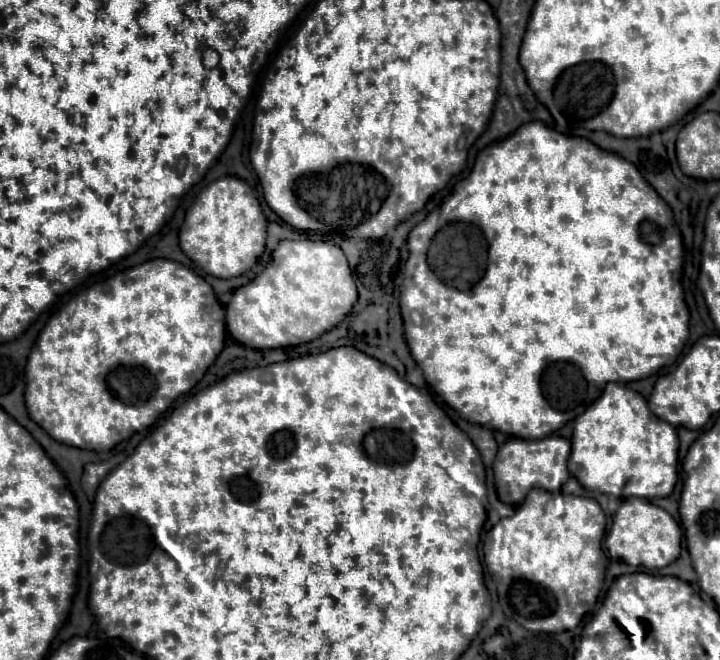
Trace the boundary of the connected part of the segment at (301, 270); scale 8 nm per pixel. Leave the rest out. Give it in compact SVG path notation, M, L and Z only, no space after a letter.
M281 240L267 268L247 286L241 286L227 304L227 328L231 336L255 350L289 348L311 342L335 328L357 302L357 286L339 246L321 240Z

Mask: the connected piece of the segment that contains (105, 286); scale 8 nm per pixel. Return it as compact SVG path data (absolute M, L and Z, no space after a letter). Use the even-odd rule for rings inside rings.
M157 258L157 260L149 260L141 266L135 266L119 276L113 276L101 284L95 284L93 288L87 288L83 292L79 292L75 298L71 298L51 320L49 324L43 328L43 332L39 334L35 346L31 348L29 360L27 360L27 388L25 388L25 404L29 410L29 416L55 440L67 444L67 446L77 446L83 450L95 450L95 452L103 452L103 450L111 450L115 444L119 444L121 440L127 440L129 436L133 436L135 432L147 430L169 406L171 402L181 396L187 394L207 372L207 368L215 362L215 358L219 356L219 352L223 350L225 344L225 310L219 304L219 300L215 298L213 288L201 278L197 276L191 268L173 262L173 260L165 260L165 258ZM113 372L113 380L117 376L117 380L113 382L113 388L109 386L109 376Z

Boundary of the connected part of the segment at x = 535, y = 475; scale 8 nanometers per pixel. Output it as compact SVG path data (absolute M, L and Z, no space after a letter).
M547 436L541 440L523 440L523 438L507 440L499 448L493 464L499 500L511 506L519 506L531 488L559 492L569 478L569 470L567 470L569 448L571 448L571 442L561 436Z

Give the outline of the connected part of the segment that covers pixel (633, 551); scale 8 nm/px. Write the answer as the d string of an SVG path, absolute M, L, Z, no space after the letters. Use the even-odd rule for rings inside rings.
M627 498L613 516L613 526L607 534L605 546L611 558L623 560L625 564L645 566L649 570L665 568L679 558L681 528L663 508L646 499Z

